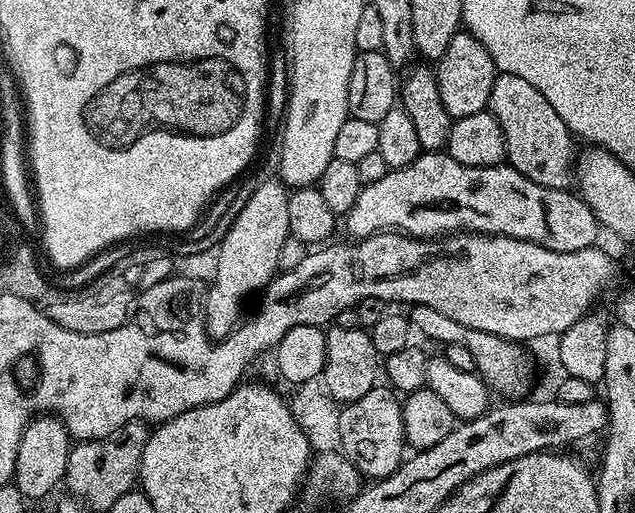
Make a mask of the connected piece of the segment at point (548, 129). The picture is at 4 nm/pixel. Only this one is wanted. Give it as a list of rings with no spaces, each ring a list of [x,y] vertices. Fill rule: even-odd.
[[[498,73],[495,84],[491,84],[491,100],[487,107],[489,113],[499,120],[499,128],[503,128],[503,140],[505,141],[505,156],[508,165],[513,166],[527,176],[535,184],[543,188],[555,188],[556,190],[569,190],[575,182],[575,149],[573,150],[574,135],[570,134],[567,124],[559,120],[559,112],[547,104],[547,96],[538,92],[532,84],[527,84],[523,76],[511,76]]]

